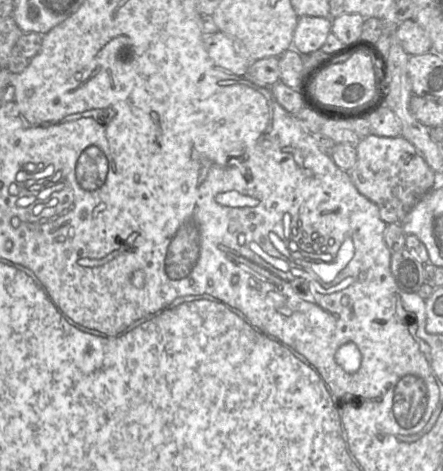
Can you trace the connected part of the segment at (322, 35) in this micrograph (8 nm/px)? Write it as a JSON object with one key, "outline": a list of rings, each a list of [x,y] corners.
{"outline":[[[299,16],[293,34],[293,47],[301,54],[319,50],[331,32],[331,17]]]}

